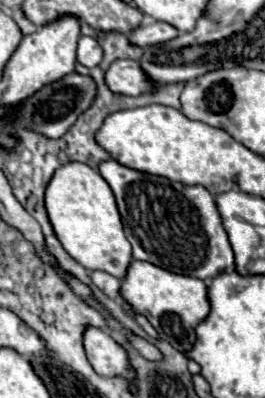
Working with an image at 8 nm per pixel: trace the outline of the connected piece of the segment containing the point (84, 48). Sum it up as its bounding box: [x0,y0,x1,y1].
[78,37,102,67]

